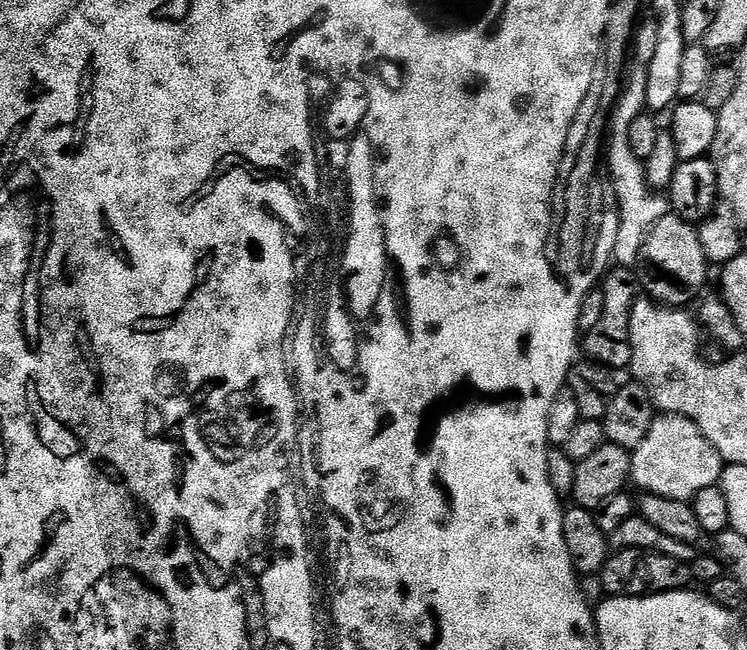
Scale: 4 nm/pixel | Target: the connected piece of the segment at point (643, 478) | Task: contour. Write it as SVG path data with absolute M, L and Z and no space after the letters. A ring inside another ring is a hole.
M657 415L650 426L650 434L646 434L642 446L631 449L631 454L631 483L637 484L641 493L689 502L698 494L698 490L717 487L726 467L718 450L714 450L702 430L685 416Z

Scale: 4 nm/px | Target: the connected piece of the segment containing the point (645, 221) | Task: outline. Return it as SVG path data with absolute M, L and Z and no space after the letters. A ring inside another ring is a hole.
M633 63L630 74L626 76L613 113L609 119L610 135L606 146L609 180L612 181L619 206L618 237L615 239L613 261L619 267L635 267L639 263L641 247L653 225L662 217L669 215L670 205L667 199L651 189L645 178L644 163L640 161L630 147L630 125L634 119L643 115L646 104L646 74L647 65Z

